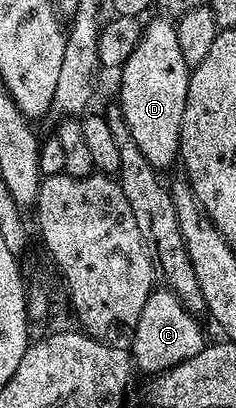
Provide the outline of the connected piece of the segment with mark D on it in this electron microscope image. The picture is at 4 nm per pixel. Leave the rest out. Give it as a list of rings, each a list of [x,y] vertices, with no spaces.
[[[161,17],[165,19],[153,19],[150,23],[144,24],[141,40],[139,45],[135,45],[135,49],[131,53],[131,57],[127,57],[127,61],[119,69],[119,75],[121,75],[121,100],[119,100],[119,106],[121,108],[121,115],[127,121],[127,129],[131,129],[131,137],[135,141],[135,145],[139,149],[139,153],[143,153],[143,157],[152,165],[158,169],[164,169],[169,167],[172,163],[178,162],[181,153],[181,126],[183,125],[183,109],[187,105],[187,89],[189,88],[189,77],[191,69],[187,65],[187,61],[183,61],[183,52],[179,49],[179,37],[177,36],[177,28],[174,20],[169,17]]]

